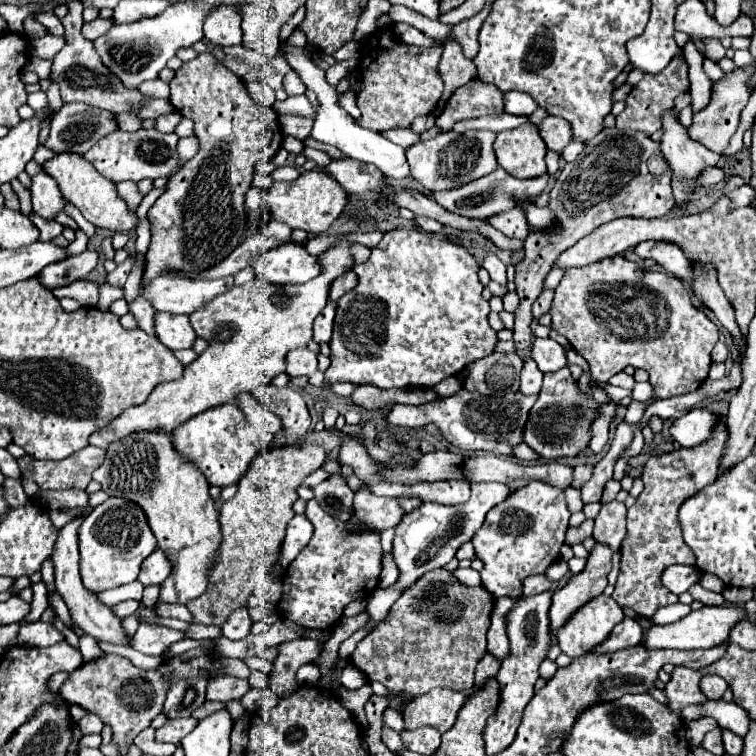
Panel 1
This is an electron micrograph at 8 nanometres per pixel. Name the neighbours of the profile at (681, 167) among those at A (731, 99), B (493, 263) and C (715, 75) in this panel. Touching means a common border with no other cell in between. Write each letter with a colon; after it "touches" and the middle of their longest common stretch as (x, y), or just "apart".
A: touches (700, 144)
B: apart
C: apart

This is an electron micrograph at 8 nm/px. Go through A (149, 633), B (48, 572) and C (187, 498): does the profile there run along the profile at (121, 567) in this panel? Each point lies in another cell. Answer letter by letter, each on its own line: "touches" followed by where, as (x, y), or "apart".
A: apart
B: apart
C: touches (144, 515)

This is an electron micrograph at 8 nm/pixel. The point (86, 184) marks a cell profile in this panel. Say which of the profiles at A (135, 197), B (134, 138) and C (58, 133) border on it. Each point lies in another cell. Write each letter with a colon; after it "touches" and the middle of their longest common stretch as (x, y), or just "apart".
A: touches (123, 199)
B: touches (98, 170)
C: touches (71, 151)

